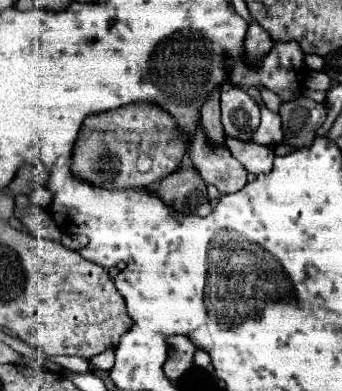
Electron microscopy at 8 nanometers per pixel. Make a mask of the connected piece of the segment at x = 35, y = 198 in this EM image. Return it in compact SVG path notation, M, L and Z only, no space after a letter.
M35 187L35 191L32 191L29 195L29 200L30 203L45 207L45 209L49 209L49 205L51 205L51 195L45 187Z

